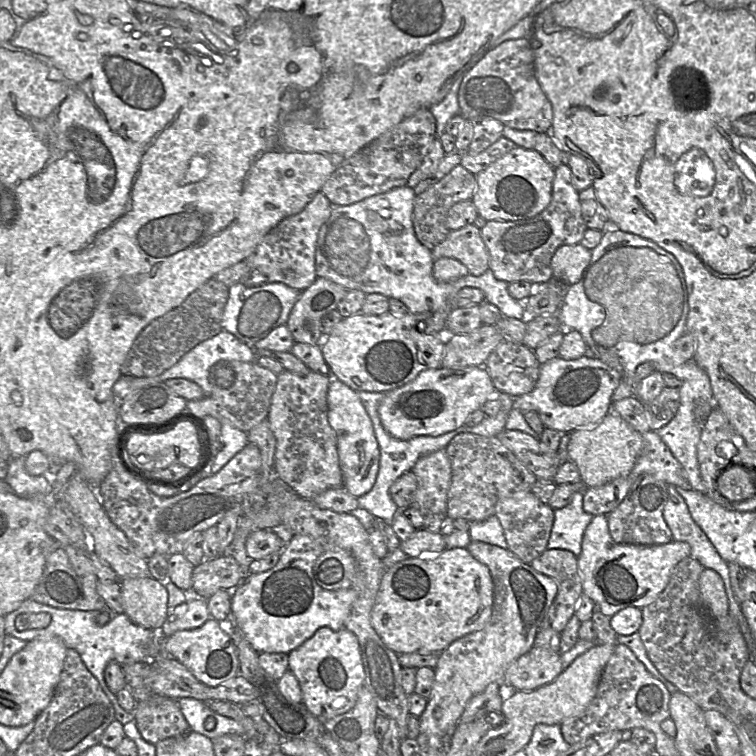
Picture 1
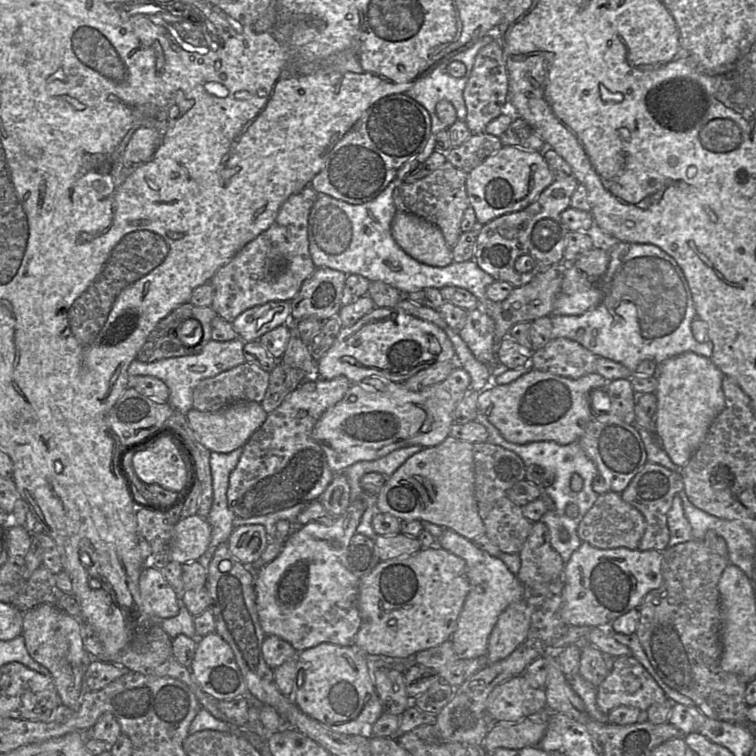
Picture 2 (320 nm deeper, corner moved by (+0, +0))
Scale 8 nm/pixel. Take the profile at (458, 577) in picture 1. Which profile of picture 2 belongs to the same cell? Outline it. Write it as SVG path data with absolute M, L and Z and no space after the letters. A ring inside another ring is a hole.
M437 544L411 555L380 561L360 579L358 609L361 624L355 635L355 646L367 656L405 659L450 640L470 588L465 561Z

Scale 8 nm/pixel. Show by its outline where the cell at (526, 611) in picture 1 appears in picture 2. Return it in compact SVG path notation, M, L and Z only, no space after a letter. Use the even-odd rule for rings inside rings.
M444 529L436 544L465 561L471 586L456 629L450 638L454 651L461 659L485 656L488 641L498 617L511 603L526 599L527 589L501 559L479 549L474 542L453 530Z

